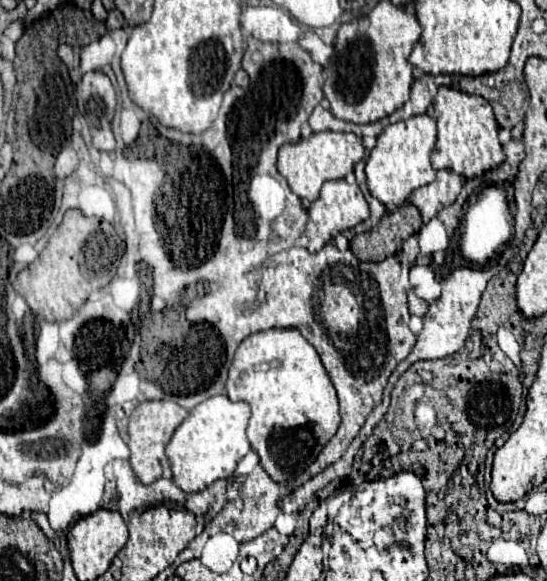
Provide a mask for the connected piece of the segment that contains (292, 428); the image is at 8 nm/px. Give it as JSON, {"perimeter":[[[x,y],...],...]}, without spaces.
{"perimeter":[[[266,330],[248,336],[236,350],[230,376],[226,382],[226,394],[232,402],[248,402],[252,418],[248,422],[248,442],[260,456],[260,466],[276,484],[284,484],[300,476],[332,440],[340,426],[338,398],[318,352],[308,344],[298,330]]]}

